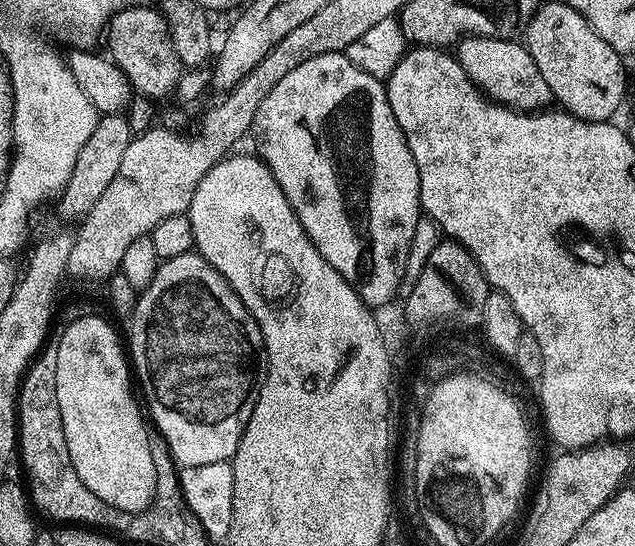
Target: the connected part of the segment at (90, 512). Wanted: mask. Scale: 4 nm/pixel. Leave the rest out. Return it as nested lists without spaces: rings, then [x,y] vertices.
[[[44,347],[28,367],[19,385],[17,401],[17,452],[27,467],[29,499],[36,509],[67,526],[90,526],[95,530],[126,529],[129,513],[97,498],[77,474],[69,458],[69,442],[61,422],[61,406],[57,406],[57,354],[55,348]]]

